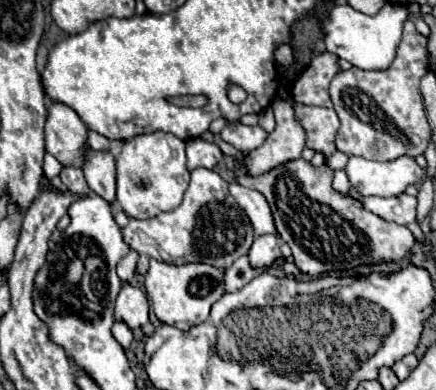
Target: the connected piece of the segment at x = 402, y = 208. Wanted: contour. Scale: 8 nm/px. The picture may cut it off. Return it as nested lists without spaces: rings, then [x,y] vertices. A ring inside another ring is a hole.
[[[405,192],[393,198],[379,198],[379,196],[363,196],[361,204],[365,210],[381,216],[383,220],[393,220],[397,224],[411,224],[415,222],[415,208],[417,196],[407,196]]]

